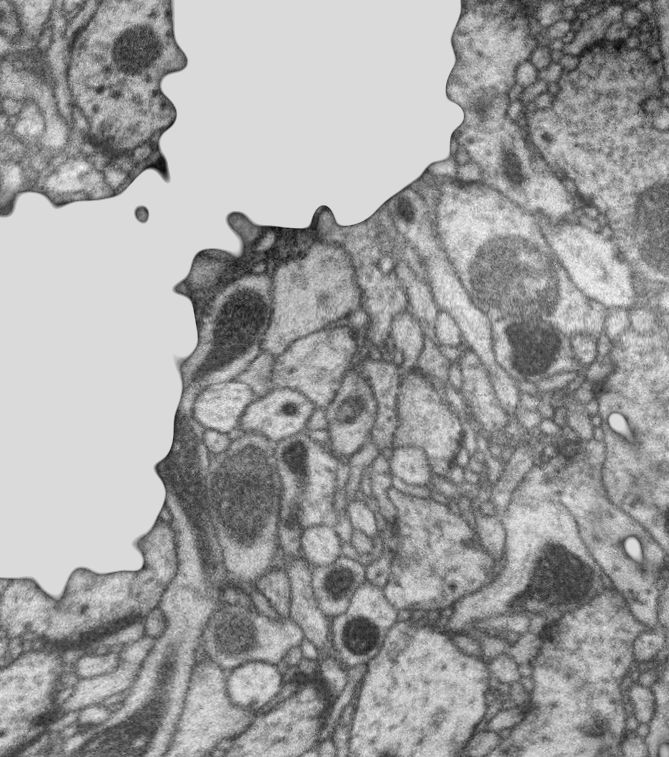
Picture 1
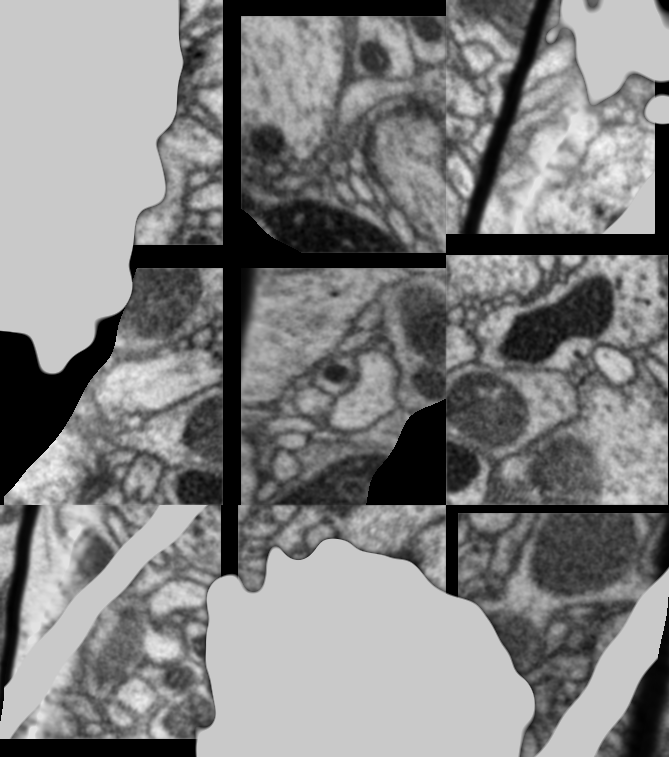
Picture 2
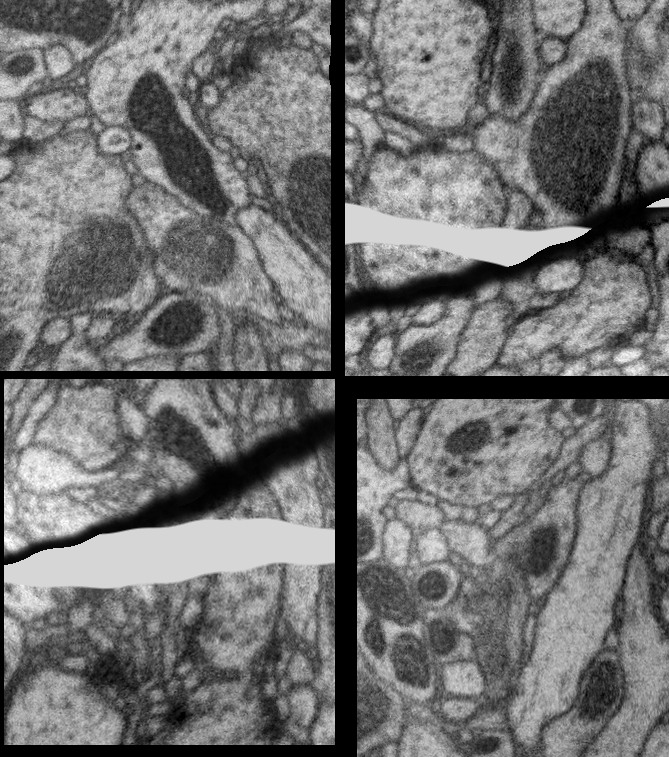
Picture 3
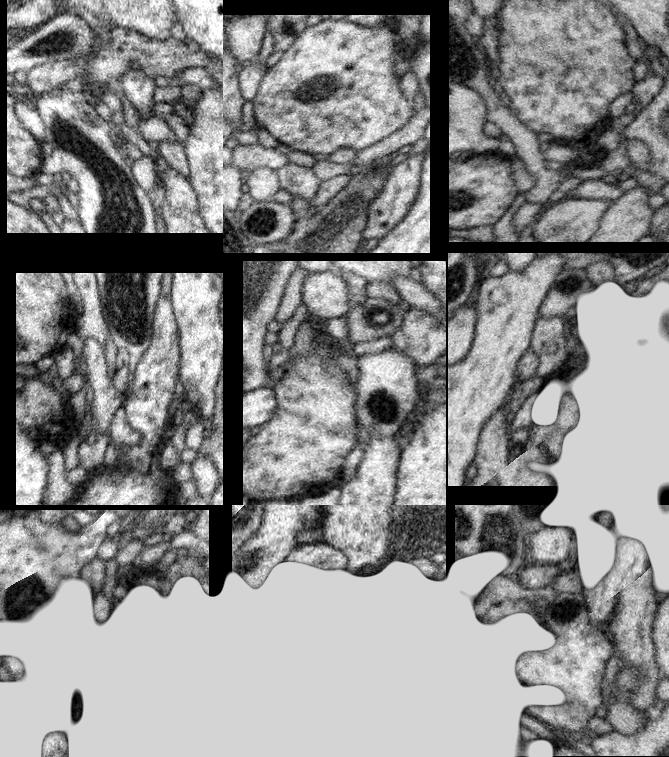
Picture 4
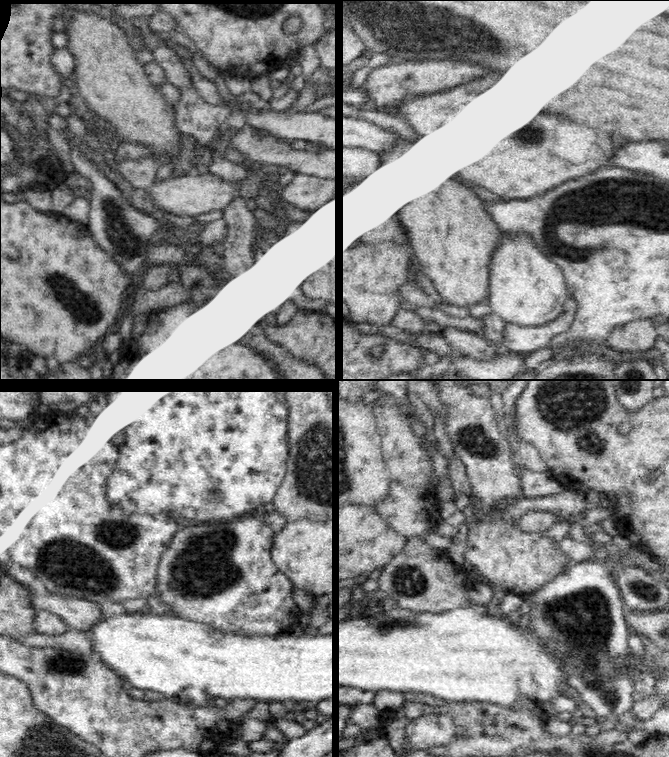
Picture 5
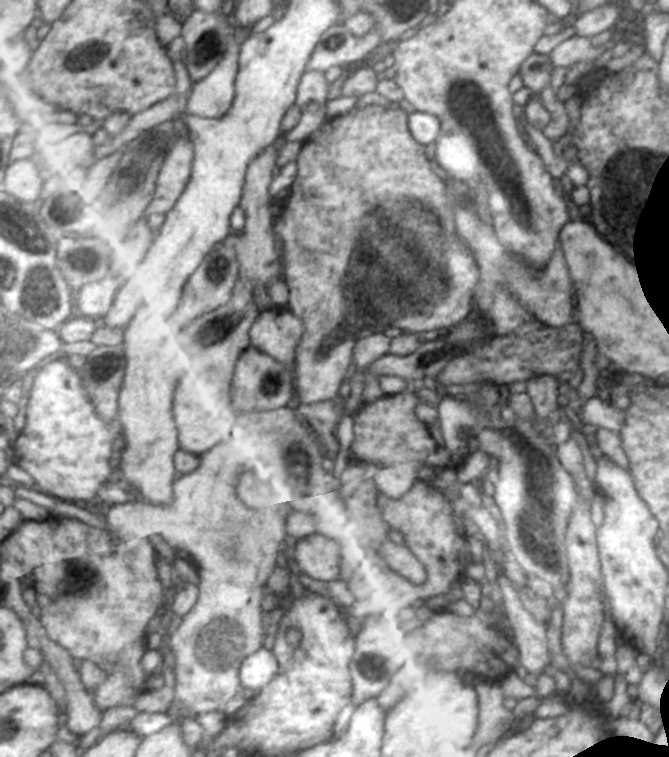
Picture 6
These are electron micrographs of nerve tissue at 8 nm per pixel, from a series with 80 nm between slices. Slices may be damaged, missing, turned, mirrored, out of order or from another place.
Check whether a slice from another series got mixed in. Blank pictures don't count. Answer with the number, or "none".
5

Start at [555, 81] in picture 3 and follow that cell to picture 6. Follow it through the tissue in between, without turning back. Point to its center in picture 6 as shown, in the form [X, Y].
[230, 533]

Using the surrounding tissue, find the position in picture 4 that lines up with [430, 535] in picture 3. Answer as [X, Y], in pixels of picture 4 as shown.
[267, 178]

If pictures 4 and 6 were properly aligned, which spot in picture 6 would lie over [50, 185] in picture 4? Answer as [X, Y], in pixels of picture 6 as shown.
[472, 471]

